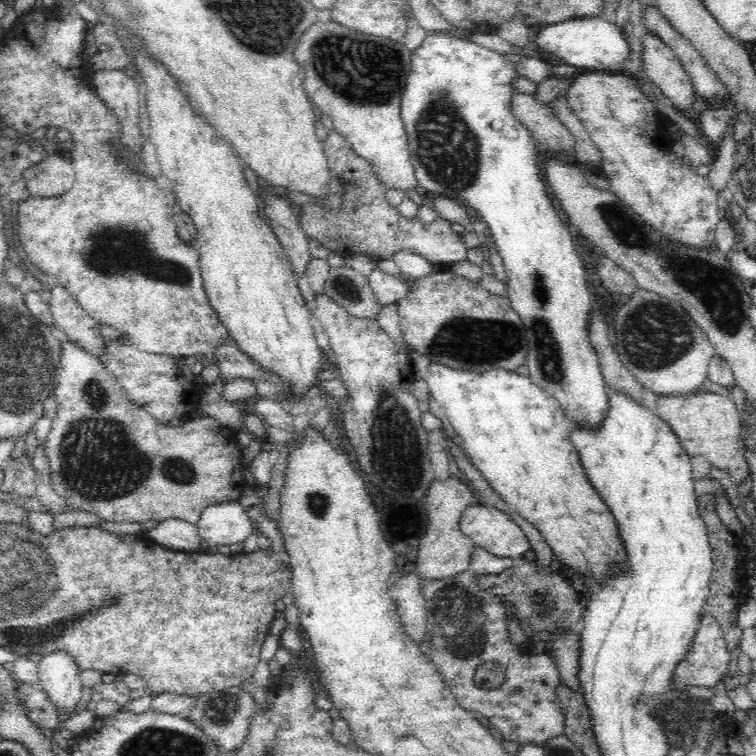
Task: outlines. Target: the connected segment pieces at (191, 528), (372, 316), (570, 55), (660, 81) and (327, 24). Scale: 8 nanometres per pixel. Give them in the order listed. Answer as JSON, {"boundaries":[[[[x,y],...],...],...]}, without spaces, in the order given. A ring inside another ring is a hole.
{"boundaries":[[[[176,518],[162,520],[146,534],[154,542],[173,551],[198,551],[200,535],[197,524]]],[[[351,267],[331,268],[324,294],[361,320],[378,320],[382,306],[374,298],[368,279]]],[[[599,17],[546,24],[537,31],[535,42],[540,50],[558,56],[565,64],[577,68],[592,68],[596,72],[605,69],[610,71],[610,67],[626,62],[626,58],[630,56],[630,47],[620,27]]],[[[646,32],[644,36],[642,64],[647,80],[656,84],[660,92],[678,110],[682,112],[691,110],[696,95],[690,75],[686,73],[673,50],[655,34]]],[[[325,16],[310,25],[302,33],[293,52],[294,59],[305,72],[302,86],[317,112],[330,117],[333,128],[341,134],[354,149],[354,152],[372,165],[379,182],[390,189],[403,193],[419,186],[410,151],[404,121],[401,117],[402,88],[406,86],[406,76],[411,67],[411,52],[402,40],[383,39],[346,28]]]]}

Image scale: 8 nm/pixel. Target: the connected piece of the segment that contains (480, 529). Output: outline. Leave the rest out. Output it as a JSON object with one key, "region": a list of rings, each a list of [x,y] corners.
{"region":[[[483,503],[464,509],[459,529],[472,539],[475,547],[486,549],[494,556],[521,560],[530,548],[524,531],[504,510],[488,509]]]}

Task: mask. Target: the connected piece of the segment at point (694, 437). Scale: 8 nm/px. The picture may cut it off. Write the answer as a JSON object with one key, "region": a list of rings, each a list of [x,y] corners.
{"region":[[[697,393],[680,396],[658,396],[656,414],[670,425],[688,456],[703,455],[712,466],[727,472],[736,485],[749,476],[749,466],[740,450],[740,413],[732,396]]]}

